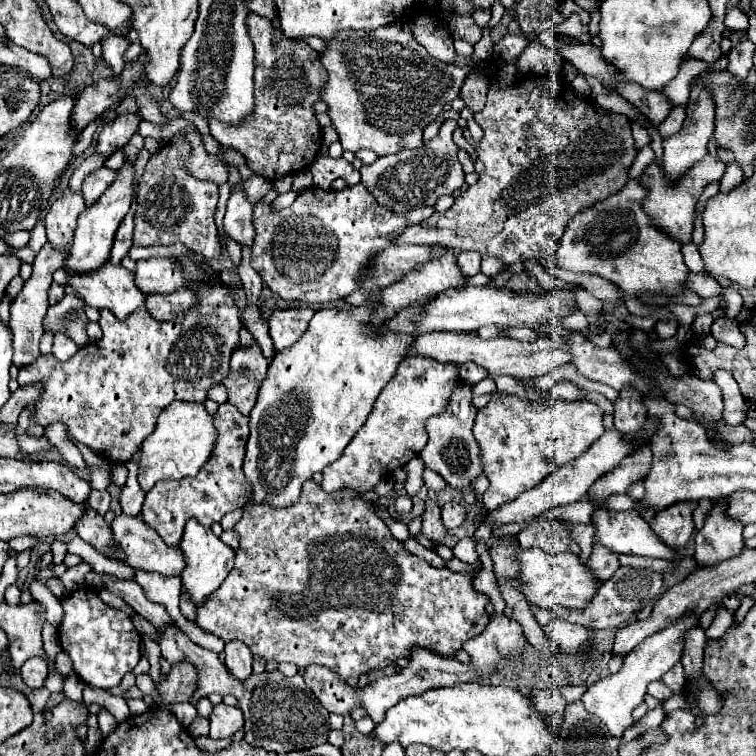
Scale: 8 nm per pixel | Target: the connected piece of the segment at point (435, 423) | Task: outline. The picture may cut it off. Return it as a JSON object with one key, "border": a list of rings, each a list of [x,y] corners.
{"border":[[[459,383],[457,391],[449,399],[449,407],[445,413],[427,419],[427,433],[429,441],[419,453],[419,457],[425,461],[427,469],[437,471],[449,487],[457,491],[467,491],[471,487],[471,481],[483,475],[481,471],[481,449],[477,447],[477,439],[473,439],[473,421],[475,421],[477,409],[471,403],[471,385]]]}

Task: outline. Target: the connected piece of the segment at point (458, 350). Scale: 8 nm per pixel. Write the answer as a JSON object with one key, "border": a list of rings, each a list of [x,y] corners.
{"border":[[[425,333],[419,335],[405,351],[405,357],[409,355],[421,355],[425,359],[437,359],[439,363],[477,363],[485,367],[489,373],[497,375],[511,375],[511,377],[539,377],[549,371],[553,371],[559,365],[569,363],[569,351],[559,349],[563,345],[561,337],[541,337],[533,343],[521,343],[509,337],[493,337],[493,339],[481,339],[477,333]]]}

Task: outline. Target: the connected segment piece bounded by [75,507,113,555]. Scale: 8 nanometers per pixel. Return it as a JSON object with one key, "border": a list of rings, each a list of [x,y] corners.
{"border":[[[87,507],[87,513],[79,519],[75,529],[83,541],[87,541],[93,549],[103,555],[105,551],[109,551],[109,547],[113,547],[113,535],[109,535],[109,525],[91,507]]]}

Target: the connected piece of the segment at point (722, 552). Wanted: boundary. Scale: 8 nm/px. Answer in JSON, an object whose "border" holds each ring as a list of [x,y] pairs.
{"border":[[[715,501],[705,527],[695,535],[695,561],[701,567],[737,557],[743,551],[743,525],[723,515],[723,501]]]}

